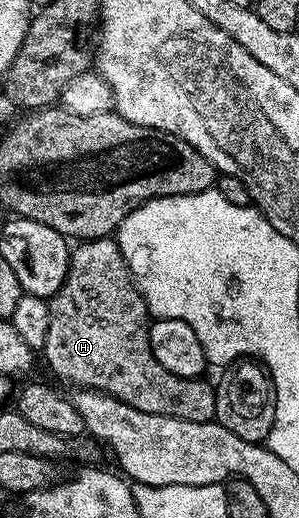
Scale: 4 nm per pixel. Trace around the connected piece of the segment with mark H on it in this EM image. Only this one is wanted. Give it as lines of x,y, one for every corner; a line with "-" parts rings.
103,238
100,240
88,240
79,243
70,254
70,269
66,275
64,286
49,301
50,322
48,324
48,338
44,355
50,363
50,368
56,375
67,380
70,384
78,384
79,389
93,390
95,392
107,392
110,396
115,396
120,402
128,402
128,406
136,406
136,410
144,410
144,414
164,414
172,418
184,418
188,422
208,422
214,420
216,410
216,388
213,383
205,384
205,379
189,380
180,378
176,374
168,374
164,366
160,366
150,355
150,324
148,323
148,313
146,310
146,297
138,291
135,281
130,274
130,268
126,264
126,259
122,257
122,251
118,248
118,241
114,238

